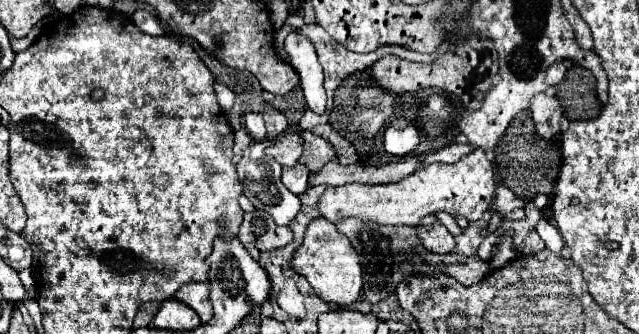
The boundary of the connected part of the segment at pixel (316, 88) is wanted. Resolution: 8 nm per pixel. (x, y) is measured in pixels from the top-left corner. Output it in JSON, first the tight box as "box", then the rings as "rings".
{"box":[283,32,325,114],"rings":[[[291,32],[283,42],[285,52],[291,58],[291,66],[297,70],[301,78],[301,88],[305,92],[305,100],[309,110],[315,114],[325,112],[325,88],[323,88],[323,70],[315,56],[313,44],[307,36],[297,32]]]}

